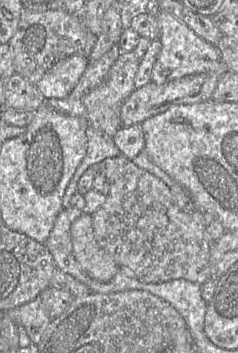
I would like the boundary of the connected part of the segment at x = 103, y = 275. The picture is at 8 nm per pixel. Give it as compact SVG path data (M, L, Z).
M91 214L79 216L70 231L73 254L82 271L99 282L110 281L119 266L96 242Z

